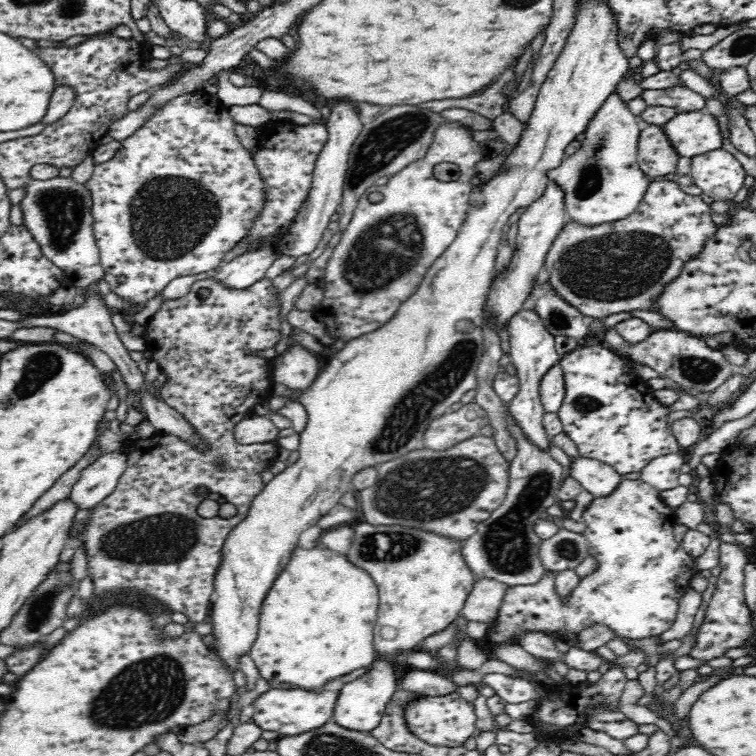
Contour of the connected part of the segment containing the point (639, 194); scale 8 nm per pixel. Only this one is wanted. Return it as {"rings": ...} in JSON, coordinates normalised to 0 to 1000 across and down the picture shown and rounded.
{"rings":[[[813,122],[796,136],[776,164],[767,194],[725,228],[729,241],[745,254],[751,290],[774,298],[808,295],[843,278],[861,242],[843,213],[849,167]]]}

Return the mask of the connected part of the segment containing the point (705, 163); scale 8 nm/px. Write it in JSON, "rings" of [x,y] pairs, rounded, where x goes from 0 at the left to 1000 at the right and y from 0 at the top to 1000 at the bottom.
{"rings":[[[950,196],[917,206],[914,226],[923,249],[946,266],[972,263],[984,243],[987,226],[974,209],[959,197]]]}

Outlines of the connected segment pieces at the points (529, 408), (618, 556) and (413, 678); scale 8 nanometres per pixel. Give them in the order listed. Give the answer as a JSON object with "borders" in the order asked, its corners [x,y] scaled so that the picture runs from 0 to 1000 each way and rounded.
{"borders":[[[[690,410],[681,417],[671,430],[675,454],[675,474],[683,484],[684,496],[688,499],[688,516],[685,524],[673,532],[675,546],[685,558],[692,571],[698,575],[698,582],[709,586],[712,591],[722,594],[726,591],[726,582],[722,569],[718,563],[721,542],[714,526],[714,505],[728,487],[731,487],[745,471],[739,471],[734,463],[733,446],[725,440],[720,433],[717,421],[708,410]]],[[[823,632],[807,653],[784,657],[770,677],[774,698],[769,706],[774,709],[779,733],[791,743],[788,757],[769,765],[749,794],[741,794],[734,784],[731,757],[721,757],[709,772],[675,776],[648,833],[638,847],[630,847],[638,860],[651,861],[660,849],[684,849],[693,835],[720,836],[731,847],[750,844],[759,848],[765,836],[779,825],[802,825],[813,839],[839,847],[873,841],[885,835],[897,812],[899,790],[914,778],[913,769],[922,751],[917,735],[892,710],[894,673],[884,671],[873,653],[874,649],[849,634]]],[[[544,884],[537,892],[529,893],[525,905],[526,910],[537,915],[566,921],[587,921],[606,910],[593,894],[578,886],[550,884]]]]}

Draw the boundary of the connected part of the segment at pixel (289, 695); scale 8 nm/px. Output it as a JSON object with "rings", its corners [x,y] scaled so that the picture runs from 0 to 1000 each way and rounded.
{"rings":[[[357,907],[332,929],[335,937],[332,955],[349,968],[365,968],[369,975],[392,974],[431,958],[440,946],[446,921],[440,914],[407,915]]]}

